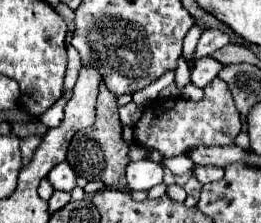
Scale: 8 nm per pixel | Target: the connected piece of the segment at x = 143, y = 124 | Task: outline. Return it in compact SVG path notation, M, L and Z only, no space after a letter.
M213 79L205 87L205 99L197 103L181 97L157 99L155 103L143 109L141 119L133 127L135 139L147 149L157 149L163 157L185 155L185 151L197 145L231 145L239 131L241 117L235 109L227 83L223 83L221 79Z

